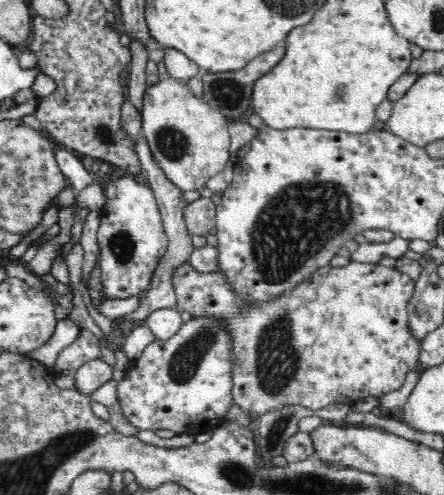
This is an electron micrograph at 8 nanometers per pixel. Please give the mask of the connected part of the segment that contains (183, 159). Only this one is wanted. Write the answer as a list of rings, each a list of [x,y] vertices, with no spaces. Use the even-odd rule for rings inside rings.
[[[166,76],[165,78],[161,78],[159,82],[156,82],[154,86],[148,86],[146,88],[146,92],[144,92],[144,108],[141,111],[141,135],[146,137],[146,142],[150,147],[150,151],[152,151],[152,155],[154,155],[154,160],[158,162],[160,168],[164,171],[164,174],[167,178],[172,182],[176,187],[185,192],[190,192],[190,190],[198,190],[203,189],[208,180],[210,180],[213,176],[216,176],[218,172],[222,172],[224,170],[224,166],[228,164],[230,160],[230,133],[228,130],[228,125],[230,120],[226,118],[222,113],[219,113],[218,109],[211,107],[204,101],[202,98],[196,97],[196,94],[192,93],[192,90],[186,85],[184,82],[172,77]]]

